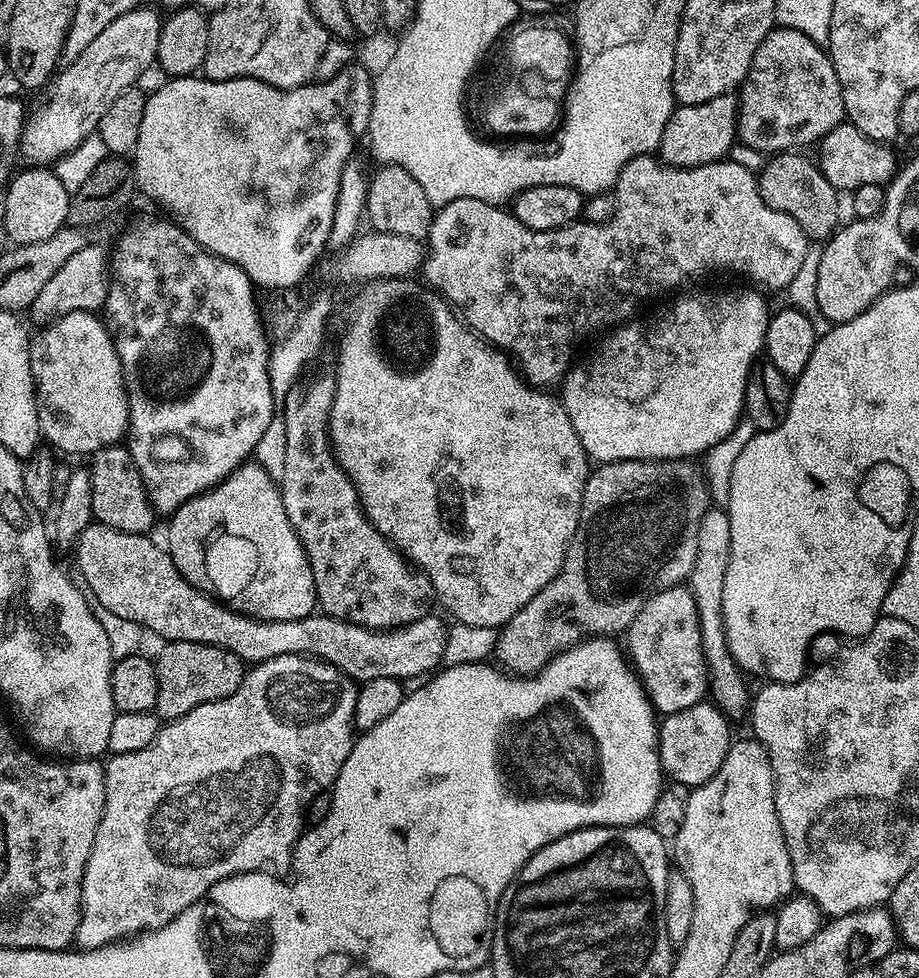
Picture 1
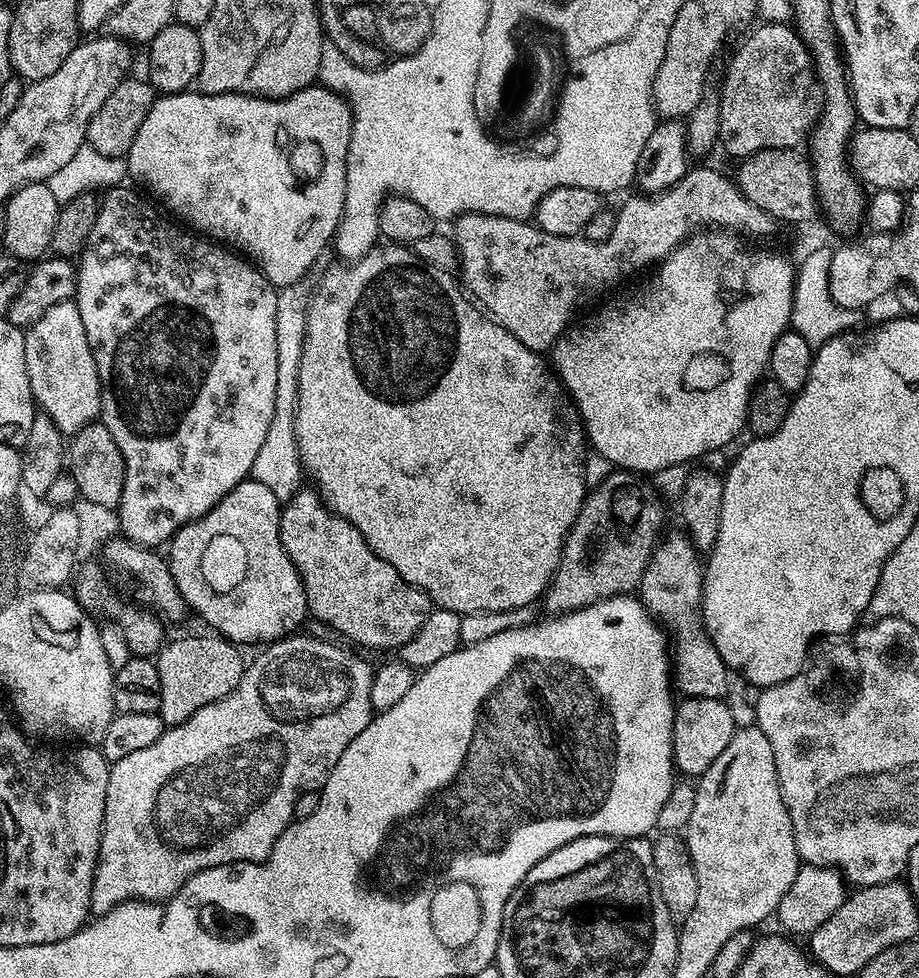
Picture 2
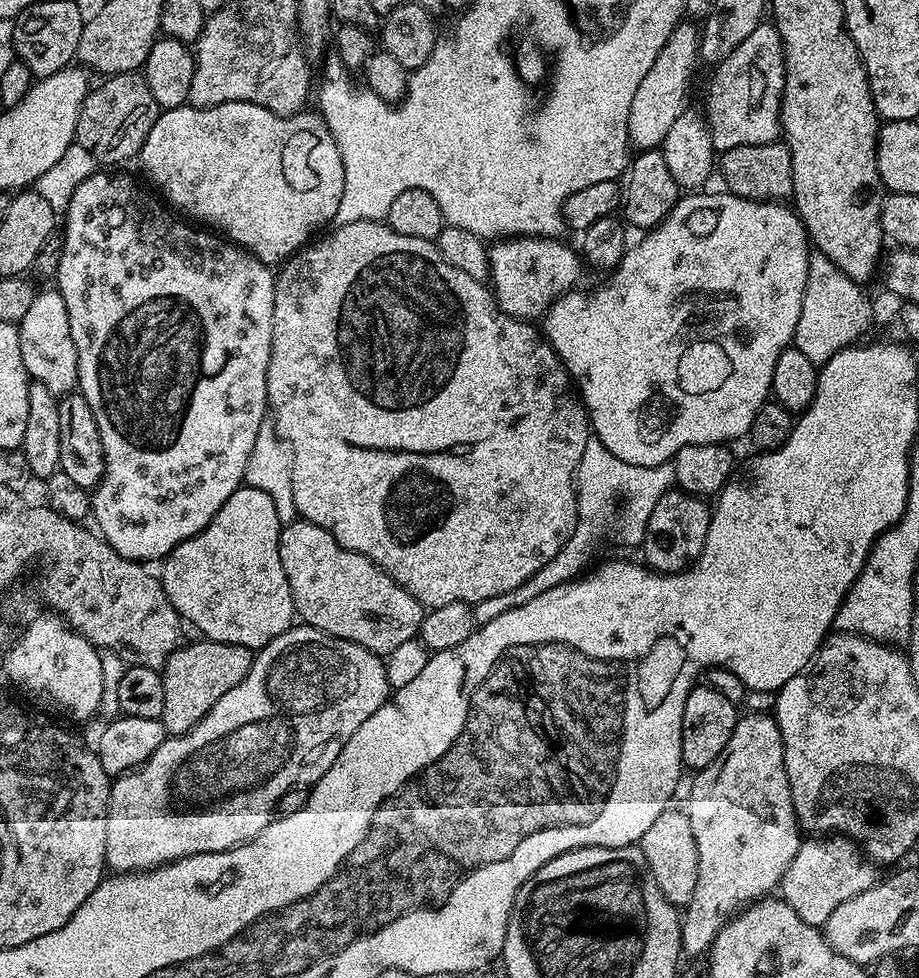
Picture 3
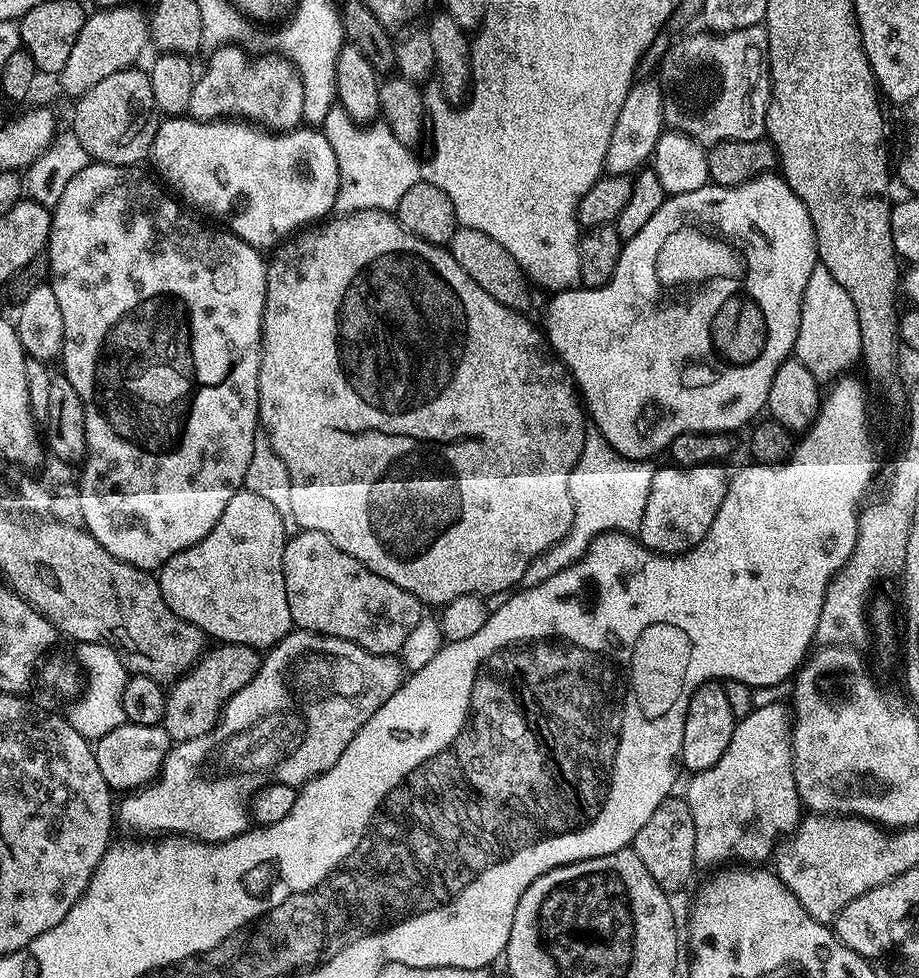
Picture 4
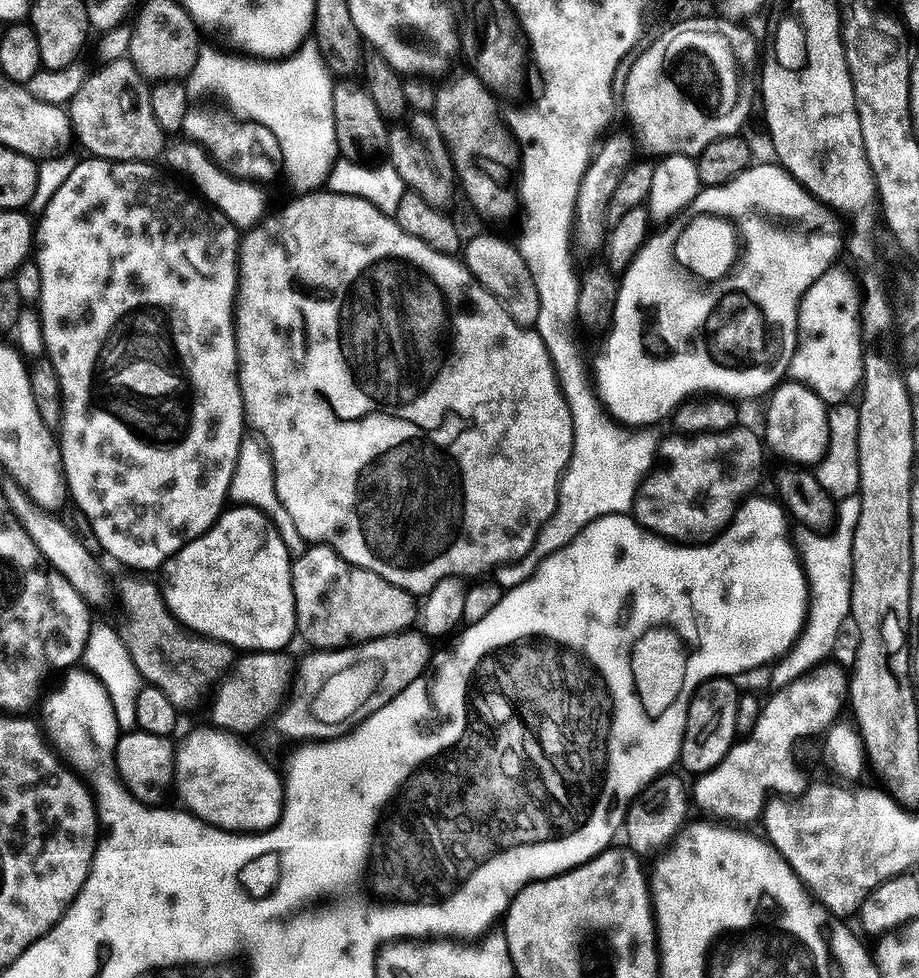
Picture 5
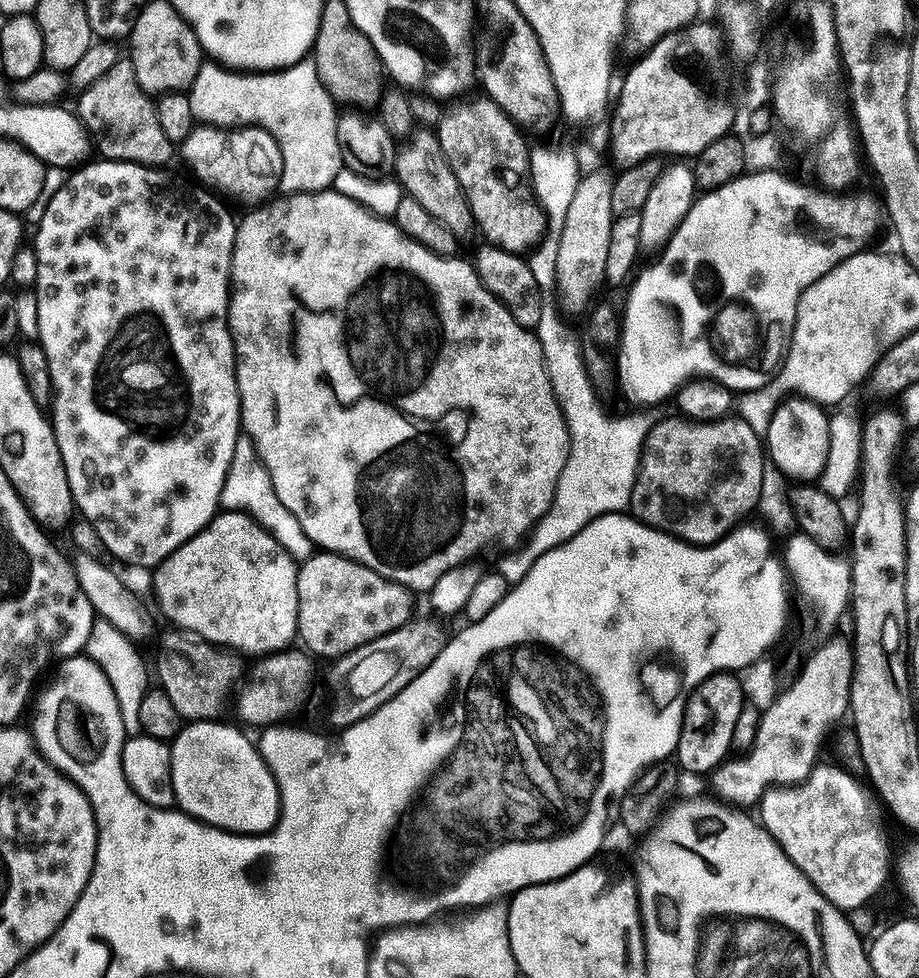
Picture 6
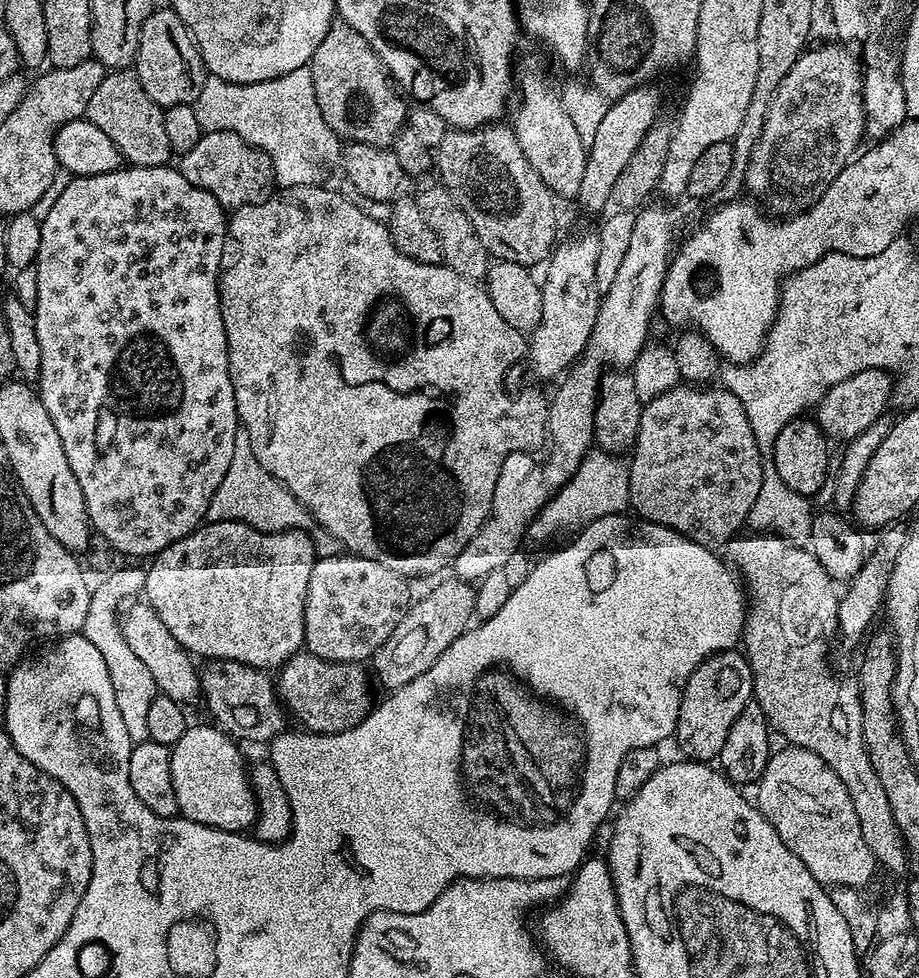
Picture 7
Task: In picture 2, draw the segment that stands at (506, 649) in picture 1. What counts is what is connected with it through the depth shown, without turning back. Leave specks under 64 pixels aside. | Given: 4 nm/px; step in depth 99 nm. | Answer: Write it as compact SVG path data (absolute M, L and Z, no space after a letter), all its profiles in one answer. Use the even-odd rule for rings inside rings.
M612 470L601 484L595 485L585 495L584 505L580 508L578 518L569 530L567 538L564 539L564 554L560 557L560 564L556 567L556 573L552 575L548 591L542 597L542 605L544 604L545 610L548 611L545 613L573 612L599 600L632 594L639 589L644 571L652 561L652 552L665 531L661 493L651 483L643 484L640 480L643 479L631 471Z

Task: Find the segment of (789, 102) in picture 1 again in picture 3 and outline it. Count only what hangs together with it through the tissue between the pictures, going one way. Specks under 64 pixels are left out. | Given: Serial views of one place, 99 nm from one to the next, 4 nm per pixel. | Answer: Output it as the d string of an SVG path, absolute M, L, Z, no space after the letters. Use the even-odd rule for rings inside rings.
M762 22L734 49L721 64L715 65L712 77L708 80L708 97L704 100L703 111L706 113L708 129L712 131L712 147L717 153L730 150L743 144L775 144L781 139L780 99L784 93L784 47L775 27Z

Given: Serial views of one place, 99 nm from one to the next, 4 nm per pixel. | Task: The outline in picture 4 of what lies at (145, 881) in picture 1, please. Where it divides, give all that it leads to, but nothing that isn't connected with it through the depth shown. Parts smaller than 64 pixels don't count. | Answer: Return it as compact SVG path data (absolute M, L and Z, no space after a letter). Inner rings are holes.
M293 630L267 649L258 674L228 700L220 719L209 732L176 744L152 783L135 794L125 795L121 804L119 801L119 819L121 816L130 827L144 832L140 834L179 834L206 840L211 845L241 836L246 830L244 823L250 820L246 811L249 797L273 782L299 789L312 777L334 766L370 714L374 714L405 679L406 669L395 655L379 656L354 642ZM288 720L293 730L300 732L293 740L288 740Z

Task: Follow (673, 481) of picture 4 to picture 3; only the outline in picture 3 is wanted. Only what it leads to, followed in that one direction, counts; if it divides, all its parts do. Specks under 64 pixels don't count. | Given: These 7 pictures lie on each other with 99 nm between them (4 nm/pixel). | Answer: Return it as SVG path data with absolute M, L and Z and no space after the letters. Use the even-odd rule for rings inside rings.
M673 490L661 498L654 506L654 514L650 514L644 535L642 560L647 567L654 572L683 572L700 557L712 521L712 508L704 504L707 503L701 497L690 496L683 490Z

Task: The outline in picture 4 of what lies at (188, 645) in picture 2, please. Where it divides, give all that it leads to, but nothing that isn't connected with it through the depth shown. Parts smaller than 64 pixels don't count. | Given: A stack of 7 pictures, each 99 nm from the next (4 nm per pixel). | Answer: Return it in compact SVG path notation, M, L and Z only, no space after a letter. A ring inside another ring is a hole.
M221 643L213 652L212 649L205 651L192 671L167 689L168 701L162 727L168 737L176 744L181 744L209 732L220 719L220 713L228 700L234 698L234 694L238 694L242 686L250 683L254 674L258 674L261 659L261 653L257 649L245 644Z

